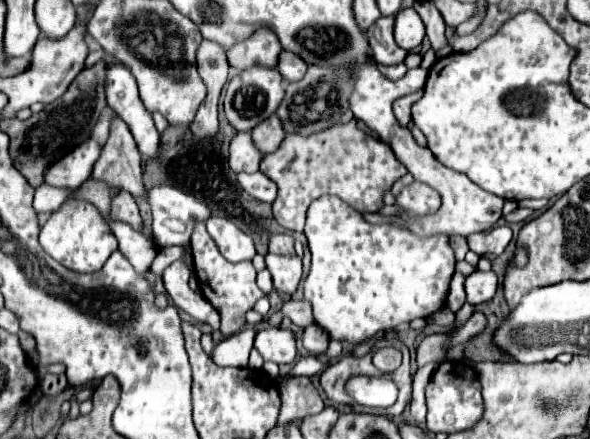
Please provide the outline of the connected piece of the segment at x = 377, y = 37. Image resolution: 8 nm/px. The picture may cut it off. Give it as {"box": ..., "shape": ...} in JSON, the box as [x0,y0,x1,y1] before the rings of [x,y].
{"box":[368,16,406,66],"shape":[[[394,16],[388,18],[380,18],[376,20],[368,30],[368,42],[370,42],[370,52],[372,58],[382,64],[382,66],[390,66],[390,64],[400,64],[406,58],[406,50],[402,50],[392,36],[392,28],[394,28]]]}

